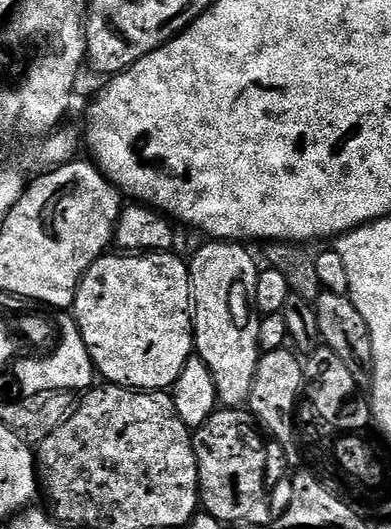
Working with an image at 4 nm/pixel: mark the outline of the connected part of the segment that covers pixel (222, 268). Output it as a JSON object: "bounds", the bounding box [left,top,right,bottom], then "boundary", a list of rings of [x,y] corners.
{"bounds":[188,241,259,407],"boundary":[[[236,241],[206,242],[188,262],[195,353],[207,363],[211,379],[215,379],[218,402],[225,407],[241,407],[251,391],[259,356],[255,309],[251,304],[253,257],[244,244]]]}

